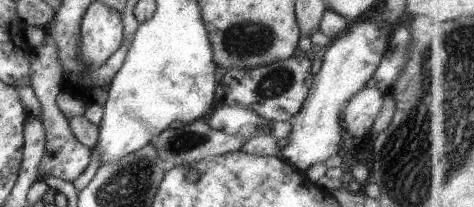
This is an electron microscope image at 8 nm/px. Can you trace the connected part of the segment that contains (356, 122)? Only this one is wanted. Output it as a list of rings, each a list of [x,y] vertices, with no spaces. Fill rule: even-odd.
[[[360,88],[342,106],[341,120],[343,129],[352,138],[363,138],[363,134],[370,132],[375,115],[382,105],[383,93],[377,88]]]

